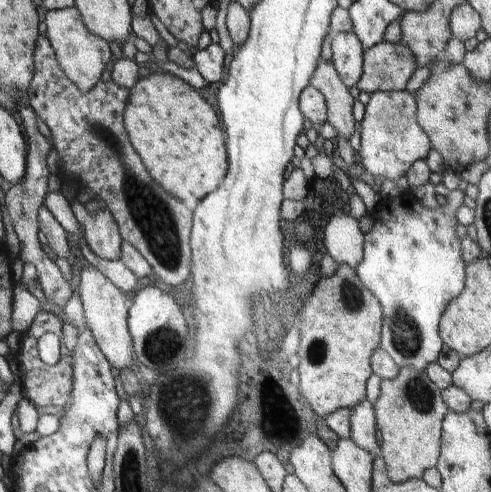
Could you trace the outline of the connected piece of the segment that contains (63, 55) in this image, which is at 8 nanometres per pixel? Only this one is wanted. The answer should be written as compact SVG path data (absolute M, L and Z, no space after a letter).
M75 6L65 8L65 10L57 10L57 12L43 12L41 20L47 26L47 40L51 42L51 48L55 50L55 58L57 58L61 70L65 72L65 76L81 92L91 90L101 80L101 72L107 68L107 62L111 60L109 44L105 40L101 40L99 36L93 36L85 28L81 14Z

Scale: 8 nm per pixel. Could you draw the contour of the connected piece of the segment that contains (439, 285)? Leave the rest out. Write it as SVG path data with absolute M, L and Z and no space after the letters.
M407 190L399 198L387 200L387 210L373 210L373 228L363 236L363 260L355 268L357 278L363 286L379 300L383 308L381 322L381 348L395 360L399 368L415 368L417 372L425 372L429 364L435 364L443 346L439 338L439 320L443 310L451 300L455 300L465 288L465 262L461 258L461 240L455 236L457 210L463 206L465 194L453 190L447 194L447 206L429 210L423 208L421 202Z

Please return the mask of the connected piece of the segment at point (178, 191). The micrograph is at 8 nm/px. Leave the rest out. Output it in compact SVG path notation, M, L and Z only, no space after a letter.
M167 72L139 78L129 90L123 124L145 170L165 192L187 204L189 200L199 202L221 184L227 172L221 122L201 94L181 78Z

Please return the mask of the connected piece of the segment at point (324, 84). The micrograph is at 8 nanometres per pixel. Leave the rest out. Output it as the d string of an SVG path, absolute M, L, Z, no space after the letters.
M319 58L317 68L309 78L309 86L323 94L327 106L327 122L335 128L337 136L349 138L355 132L351 116L355 100L349 96L349 88L343 84L333 62L325 62Z

